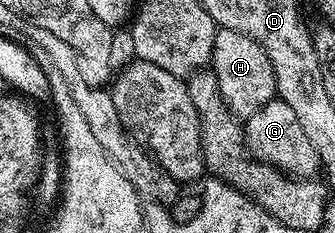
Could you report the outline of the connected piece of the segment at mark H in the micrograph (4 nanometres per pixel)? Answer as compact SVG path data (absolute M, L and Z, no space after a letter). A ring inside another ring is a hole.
M220 28L217 31L210 70L216 75L218 90L226 106L241 118L253 116L276 96L276 75L270 58L266 58L266 50L237 30Z

